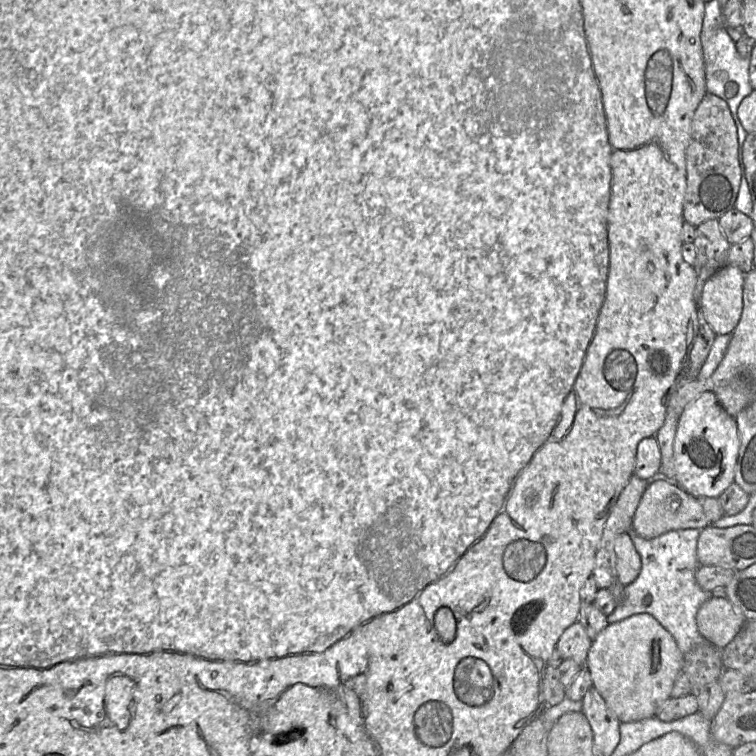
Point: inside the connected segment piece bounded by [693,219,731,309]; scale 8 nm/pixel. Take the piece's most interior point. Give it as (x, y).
(712, 249)

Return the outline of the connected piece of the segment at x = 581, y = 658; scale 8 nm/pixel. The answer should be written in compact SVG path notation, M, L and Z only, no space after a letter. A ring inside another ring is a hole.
M577 621L562 633L556 649L564 659L572 659L577 664L585 666L592 642L581 623Z

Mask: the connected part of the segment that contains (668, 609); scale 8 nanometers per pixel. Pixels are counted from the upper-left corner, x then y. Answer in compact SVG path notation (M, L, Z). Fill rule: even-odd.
M631 528L627 533L641 557L641 571L635 581L624 587L623 600L607 617L608 623L646 613L653 616L672 635L683 654L706 642L696 623L700 606L710 597L710 592L704 591L695 578L700 566L697 559L700 529L672 530L653 539L644 539Z

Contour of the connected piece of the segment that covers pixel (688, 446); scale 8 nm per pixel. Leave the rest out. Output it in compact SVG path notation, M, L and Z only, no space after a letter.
M705 391L682 411L674 438L675 483L695 498L718 498L734 481L740 446L735 419L719 404L713 391Z

